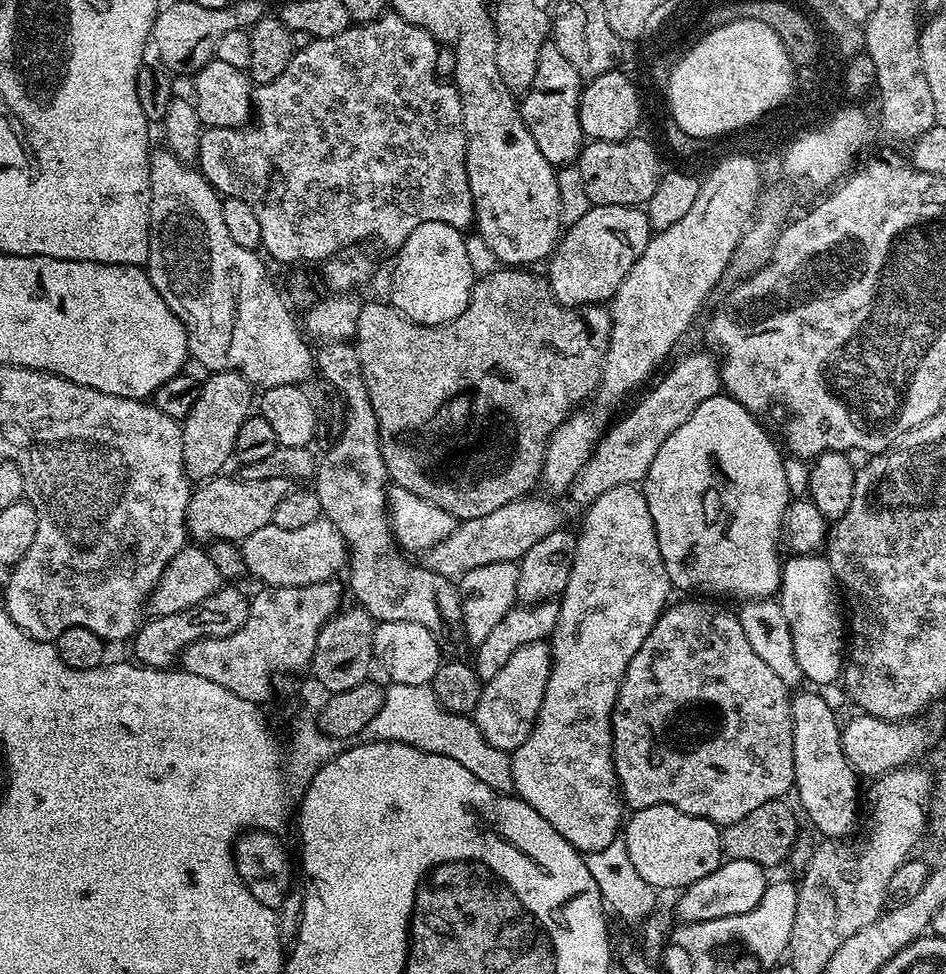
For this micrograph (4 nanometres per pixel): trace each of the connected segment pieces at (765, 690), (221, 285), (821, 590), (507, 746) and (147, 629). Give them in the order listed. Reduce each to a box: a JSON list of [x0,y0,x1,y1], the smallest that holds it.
[[612,598,794,826],[146,150,314,390],[778,554,846,684],[474,642,552,754],[130,586,249,669]]

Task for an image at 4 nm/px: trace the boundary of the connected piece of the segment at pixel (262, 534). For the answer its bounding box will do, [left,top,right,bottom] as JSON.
[242,516,348,588]

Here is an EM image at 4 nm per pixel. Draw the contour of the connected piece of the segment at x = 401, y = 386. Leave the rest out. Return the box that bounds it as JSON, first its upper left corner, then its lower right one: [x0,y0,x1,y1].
[354,266,612,522]

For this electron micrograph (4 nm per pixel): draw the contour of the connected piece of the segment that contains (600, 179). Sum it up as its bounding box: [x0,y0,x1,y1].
[578,140,662,206]

